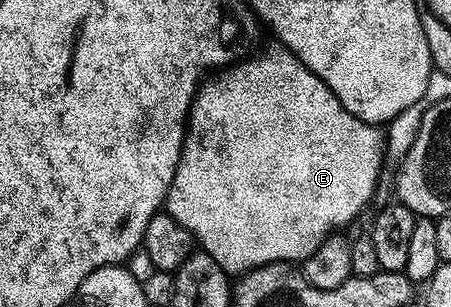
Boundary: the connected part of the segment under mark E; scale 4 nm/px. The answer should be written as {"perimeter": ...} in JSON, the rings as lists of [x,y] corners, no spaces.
{"perimeter":[[[273,44],[267,50],[262,50],[259,54],[254,54],[250,59],[247,57],[245,60],[239,60],[225,68],[219,69],[217,72],[211,73],[209,77],[205,79],[199,85],[198,93],[194,96],[194,103],[190,105],[190,116],[186,123],[186,137],[182,140],[182,155],[178,161],[178,167],[176,168],[176,176],[172,176],[172,184],[168,188],[166,193],[166,201],[164,203],[164,210],[167,214],[175,219],[180,225],[186,229],[189,237],[194,242],[198,241],[197,245],[201,249],[206,251],[208,256],[212,256],[212,260],[216,260],[216,264],[220,264],[222,271],[227,276],[241,276],[246,273],[247,270],[254,270],[257,266],[263,266],[269,262],[289,262],[291,264],[301,264],[306,261],[307,258],[312,256],[312,252],[316,252],[316,248],[320,248],[320,244],[337,228],[346,228],[354,221],[359,212],[366,207],[369,207],[370,200],[373,196],[374,189],[377,186],[377,180],[380,176],[380,172],[383,168],[383,155],[384,155],[384,134],[377,125],[370,125],[357,119],[356,116],[348,112],[348,108],[344,108],[344,104],[340,104],[340,100],[336,100],[336,92],[332,92],[332,88],[328,88],[328,84],[324,84],[324,80],[320,80],[320,76],[316,76],[311,72],[298,57],[287,50],[285,46],[281,44]]]}

